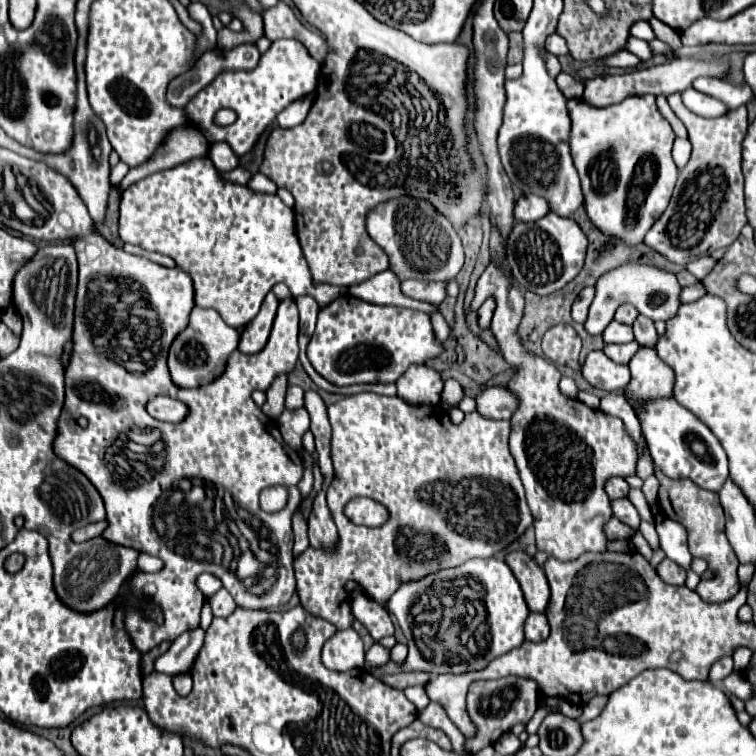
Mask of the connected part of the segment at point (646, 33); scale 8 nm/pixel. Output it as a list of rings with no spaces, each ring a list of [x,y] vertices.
[[[635,22],[635,26],[631,26],[631,36],[641,38],[641,40],[645,40],[645,42],[651,42],[651,40],[657,38],[649,22]]]

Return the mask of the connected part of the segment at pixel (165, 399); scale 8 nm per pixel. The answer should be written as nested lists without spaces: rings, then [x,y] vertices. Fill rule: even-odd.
[[[155,396],[147,402],[147,412],[163,422],[181,422],[187,414],[187,406],[169,396]]]

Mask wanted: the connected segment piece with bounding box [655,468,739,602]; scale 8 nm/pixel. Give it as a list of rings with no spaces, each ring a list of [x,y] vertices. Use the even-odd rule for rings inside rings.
[[[657,468],[655,474],[661,482],[659,488],[659,506],[665,510],[663,514],[669,518],[675,518],[683,522],[683,526],[689,532],[689,552],[693,558],[703,558],[709,564],[709,570],[717,576],[711,576],[709,580],[702,580],[697,586],[697,594],[705,602],[727,602],[733,598],[739,590],[739,578],[737,578],[737,566],[739,560],[735,558],[735,552],[729,546],[729,540],[725,536],[725,514],[719,504],[719,496],[709,490],[701,490],[691,480],[667,480]]]

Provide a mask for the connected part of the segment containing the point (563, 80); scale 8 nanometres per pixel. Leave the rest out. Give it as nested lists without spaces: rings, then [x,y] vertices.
[[[561,72],[555,80],[559,84],[559,90],[563,94],[567,94],[567,98],[581,98],[581,94],[583,94],[583,82],[581,80],[575,80],[567,72]]]

